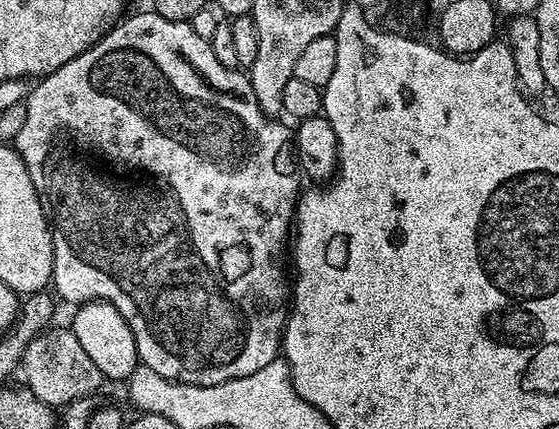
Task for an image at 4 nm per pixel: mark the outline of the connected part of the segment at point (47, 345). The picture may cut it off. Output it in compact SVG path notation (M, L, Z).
M49 327L33 336L22 354L18 372L21 377L24 375L23 383L32 391L34 398L46 402L54 410L60 410L75 399L98 393L100 384L103 385L105 379L86 350L82 350L82 342L78 342L71 327L56 327Z

